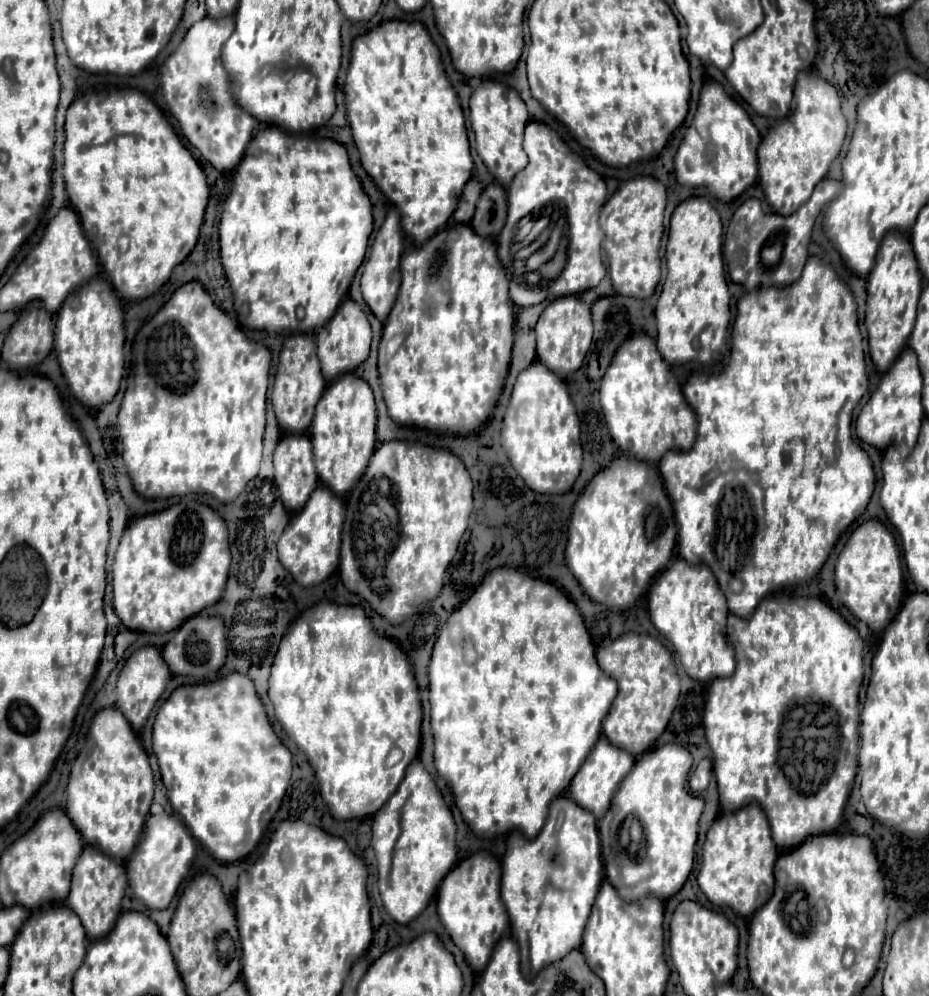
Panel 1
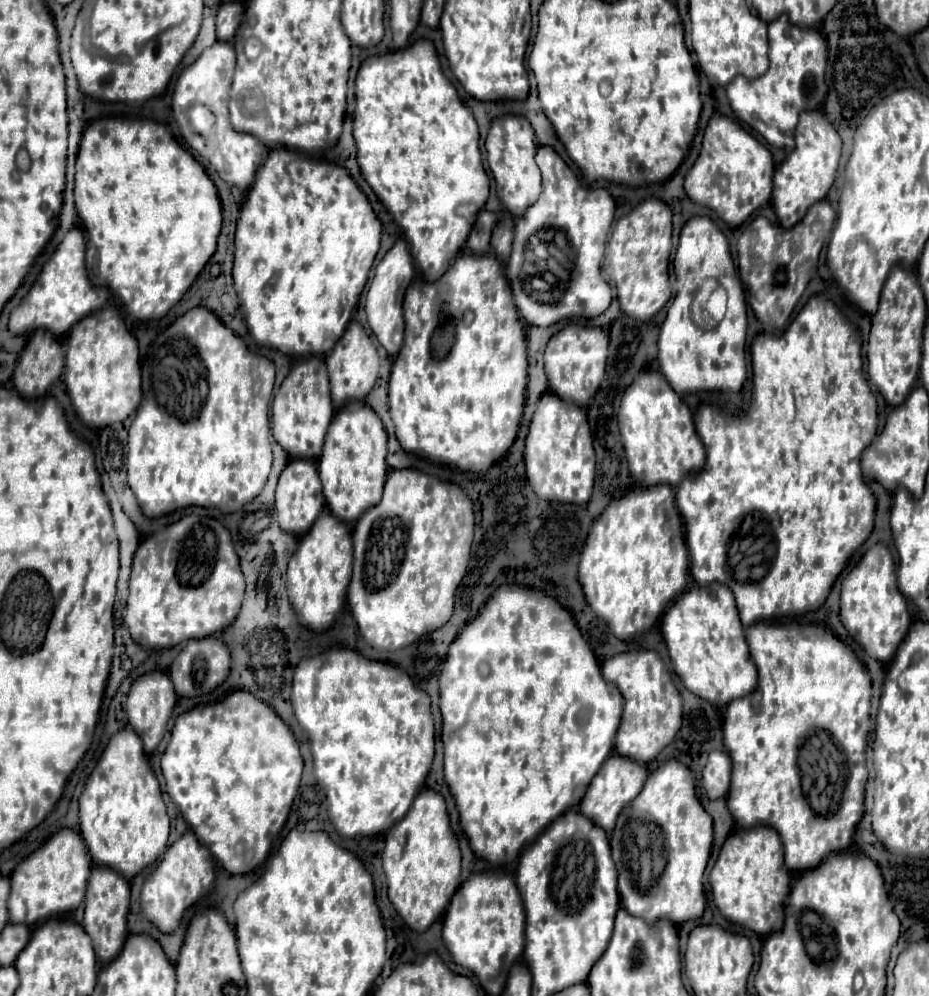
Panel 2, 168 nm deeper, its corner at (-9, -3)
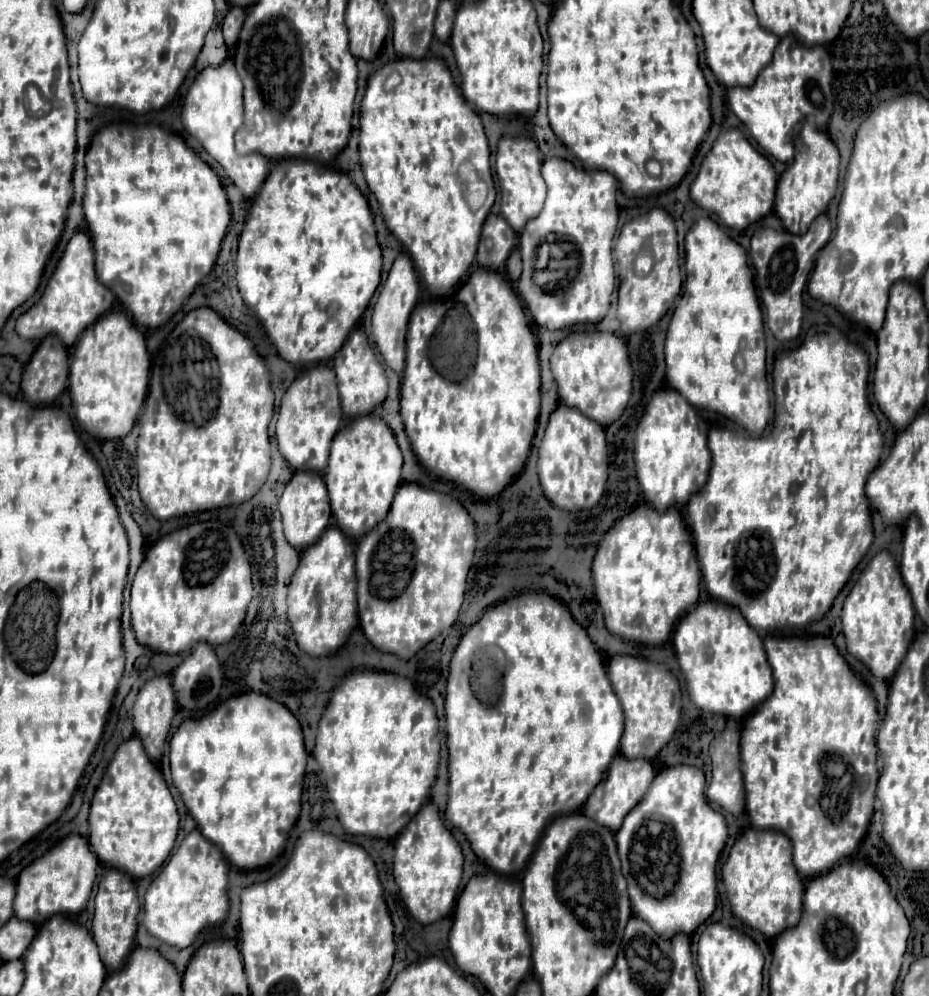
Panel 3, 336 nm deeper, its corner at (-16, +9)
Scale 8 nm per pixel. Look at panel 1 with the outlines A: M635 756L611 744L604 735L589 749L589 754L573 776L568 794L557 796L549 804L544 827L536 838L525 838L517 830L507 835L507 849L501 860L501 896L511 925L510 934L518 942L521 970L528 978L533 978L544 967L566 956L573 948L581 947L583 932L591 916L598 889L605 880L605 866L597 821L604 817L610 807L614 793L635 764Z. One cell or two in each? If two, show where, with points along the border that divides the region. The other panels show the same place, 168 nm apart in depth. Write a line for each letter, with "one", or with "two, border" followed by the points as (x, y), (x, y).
A: two, border (567, 794), (583, 808), (598, 819)

